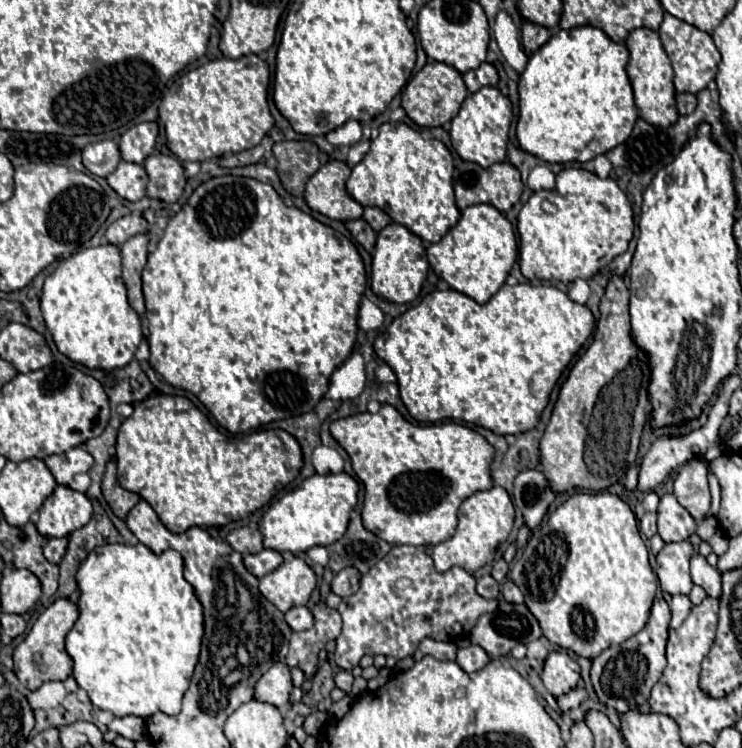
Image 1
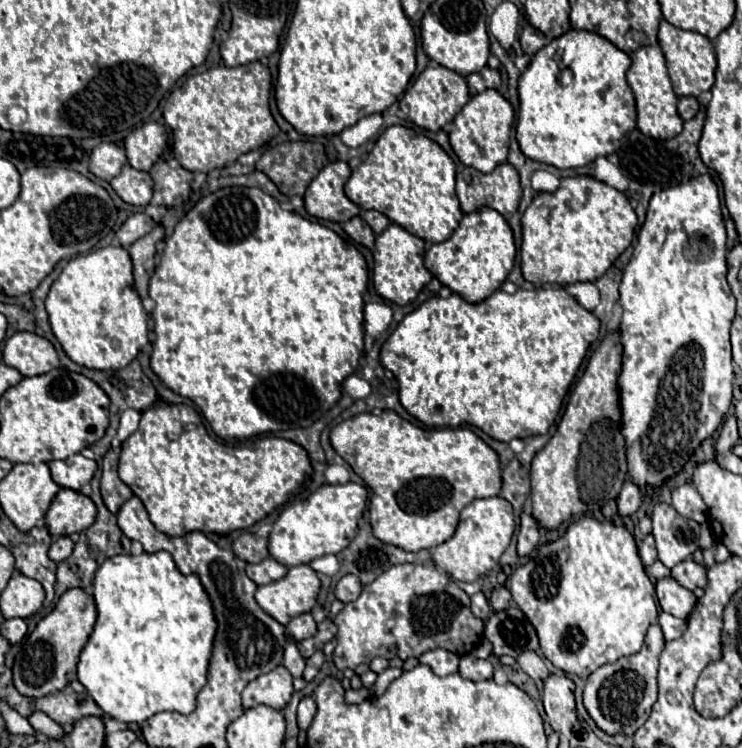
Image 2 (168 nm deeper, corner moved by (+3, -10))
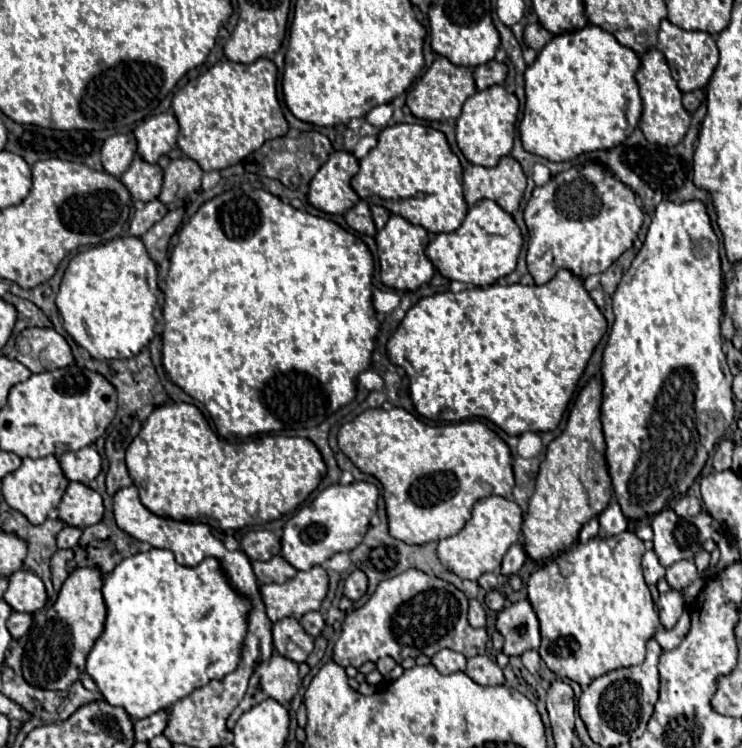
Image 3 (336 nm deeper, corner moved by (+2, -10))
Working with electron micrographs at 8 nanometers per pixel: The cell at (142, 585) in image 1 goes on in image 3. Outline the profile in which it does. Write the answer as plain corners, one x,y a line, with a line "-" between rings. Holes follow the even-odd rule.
168,549
136,553
114,567
104,579
102,593
108,617
104,633
88,655
86,671
96,681
104,699
110,705
124,707
132,719
150,717
188,697
194,689
208,685
212,679
222,679
236,669
248,631
252,601
230,585
218,559
206,557
196,567
184,567
176,563

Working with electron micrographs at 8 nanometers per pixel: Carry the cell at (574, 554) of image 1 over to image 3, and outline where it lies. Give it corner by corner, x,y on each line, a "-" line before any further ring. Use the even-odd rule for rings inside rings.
630,531
610,539
594,537
546,561
544,569
530,575
528,601
538,615
542,633
538,651
552,673
586,687
608,671
644,661
646,641
656,635
660,625
642,575
644,551
644,543

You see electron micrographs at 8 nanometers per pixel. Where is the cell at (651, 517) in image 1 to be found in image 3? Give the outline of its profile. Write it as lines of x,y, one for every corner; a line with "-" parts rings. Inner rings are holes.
646,551
644,553
642,567
644,567
644,577
646,577
648,587
656,585
664,577
664,567
660,565
660,561
658,561
658,557
656,557
654,551

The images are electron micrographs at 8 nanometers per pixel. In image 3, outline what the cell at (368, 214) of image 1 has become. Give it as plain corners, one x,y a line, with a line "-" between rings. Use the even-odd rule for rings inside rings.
372,205
370,211
372,211
372,219
376,223
376,229
382,229
386,225
388,217
390,217
390,211
384,209
384,207
378,207
378,205

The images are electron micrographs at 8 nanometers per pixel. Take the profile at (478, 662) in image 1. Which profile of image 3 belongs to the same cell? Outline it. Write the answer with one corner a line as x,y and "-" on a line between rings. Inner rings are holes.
476,655
468,659
466,675
478,685
504,685
506,681
502,675
502,669
486,655

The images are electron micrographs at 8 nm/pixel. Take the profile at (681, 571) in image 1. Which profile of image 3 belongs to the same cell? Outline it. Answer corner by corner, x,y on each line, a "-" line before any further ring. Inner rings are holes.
668,591
668,593
660,595
660,601
658,601
660,625
664,629
672,629
676,625
676,621
680,619
684,609
686,609
686,603
684,603
680,591

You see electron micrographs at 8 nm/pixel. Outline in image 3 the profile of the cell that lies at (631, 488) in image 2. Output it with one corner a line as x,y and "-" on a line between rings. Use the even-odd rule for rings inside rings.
612,501
612,503
598,515
598,523
600,523
598,535
600,535
600,537
606,537
606,539
608,539
608,535
618,535
618,533
626,531
626,525
628,525
628,521
626,521
626,517
622,515
620,505
618,505
616,501

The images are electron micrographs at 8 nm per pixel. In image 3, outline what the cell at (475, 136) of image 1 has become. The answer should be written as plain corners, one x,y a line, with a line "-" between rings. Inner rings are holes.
492,85
484,91
476,91
466,99
462,113
456,125
456,141
464,157
482,167
494,167
500,157
510,155
518,119
518,99
514,93
508,93
502,85

